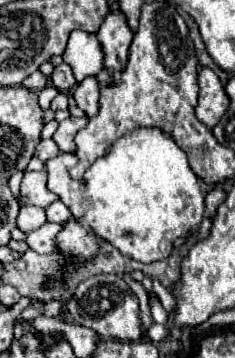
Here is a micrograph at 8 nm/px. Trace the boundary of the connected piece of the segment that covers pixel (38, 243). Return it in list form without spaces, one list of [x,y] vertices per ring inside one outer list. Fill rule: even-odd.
[[[44,223],[40,229],[28,233],[26,243],[30,245],[30,249],[34,249],[36,253],[48,255],[48,253],[56,253],[56,235],[62,231],[64,225],[60,223]]]

